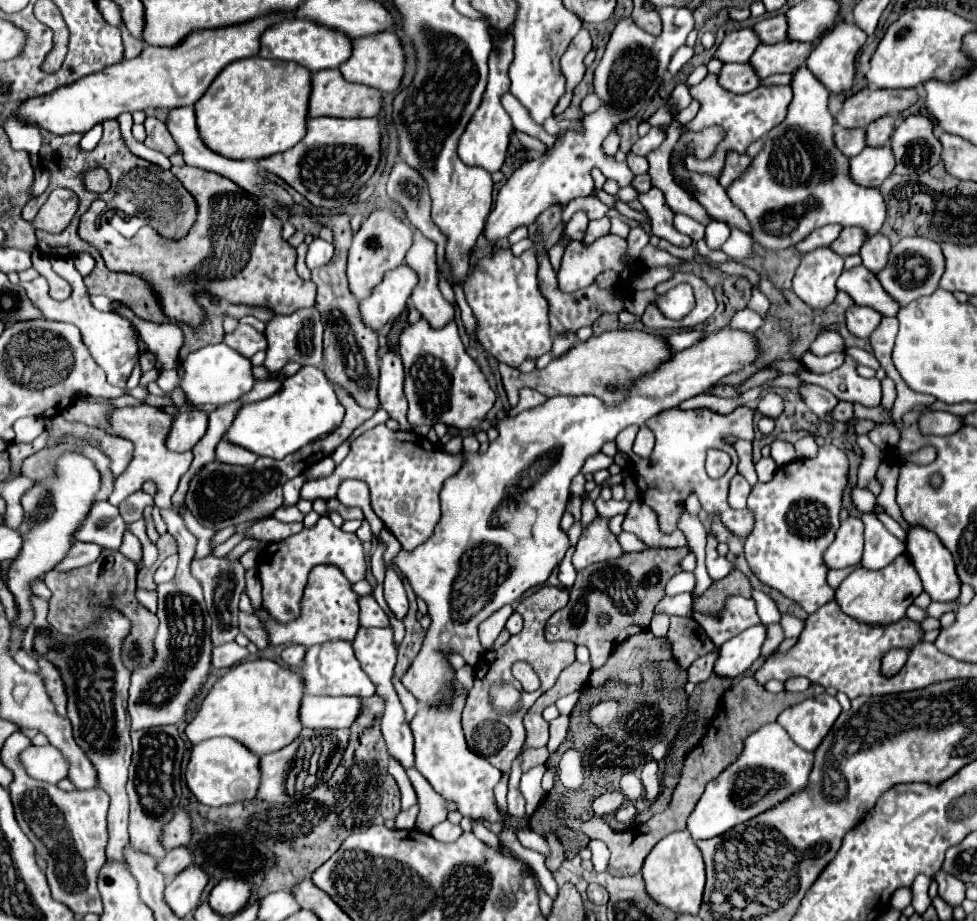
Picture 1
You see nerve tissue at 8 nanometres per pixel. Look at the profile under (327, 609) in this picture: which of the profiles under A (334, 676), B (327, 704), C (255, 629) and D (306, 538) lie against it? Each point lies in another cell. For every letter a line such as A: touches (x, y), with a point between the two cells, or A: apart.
A: touches (330, 640)
B: apart
C: touches (264, 626)
D: touches (303, 592)

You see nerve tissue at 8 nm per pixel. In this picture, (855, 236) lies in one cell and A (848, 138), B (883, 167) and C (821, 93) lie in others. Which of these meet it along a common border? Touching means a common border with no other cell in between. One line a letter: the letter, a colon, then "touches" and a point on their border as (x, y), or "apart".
A: apart
B: apart
C: touches (860, 226)

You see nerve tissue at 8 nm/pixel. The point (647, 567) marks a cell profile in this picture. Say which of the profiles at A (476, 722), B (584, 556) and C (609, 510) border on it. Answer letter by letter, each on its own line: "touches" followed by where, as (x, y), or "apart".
A: touches (551, 616)
B: touches (600, 561)
C: apart

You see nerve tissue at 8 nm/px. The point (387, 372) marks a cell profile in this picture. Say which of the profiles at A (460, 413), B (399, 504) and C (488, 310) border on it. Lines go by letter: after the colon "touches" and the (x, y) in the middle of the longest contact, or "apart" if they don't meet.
A: touches (402, 387)
B: touches (405, 430)
C: apart

